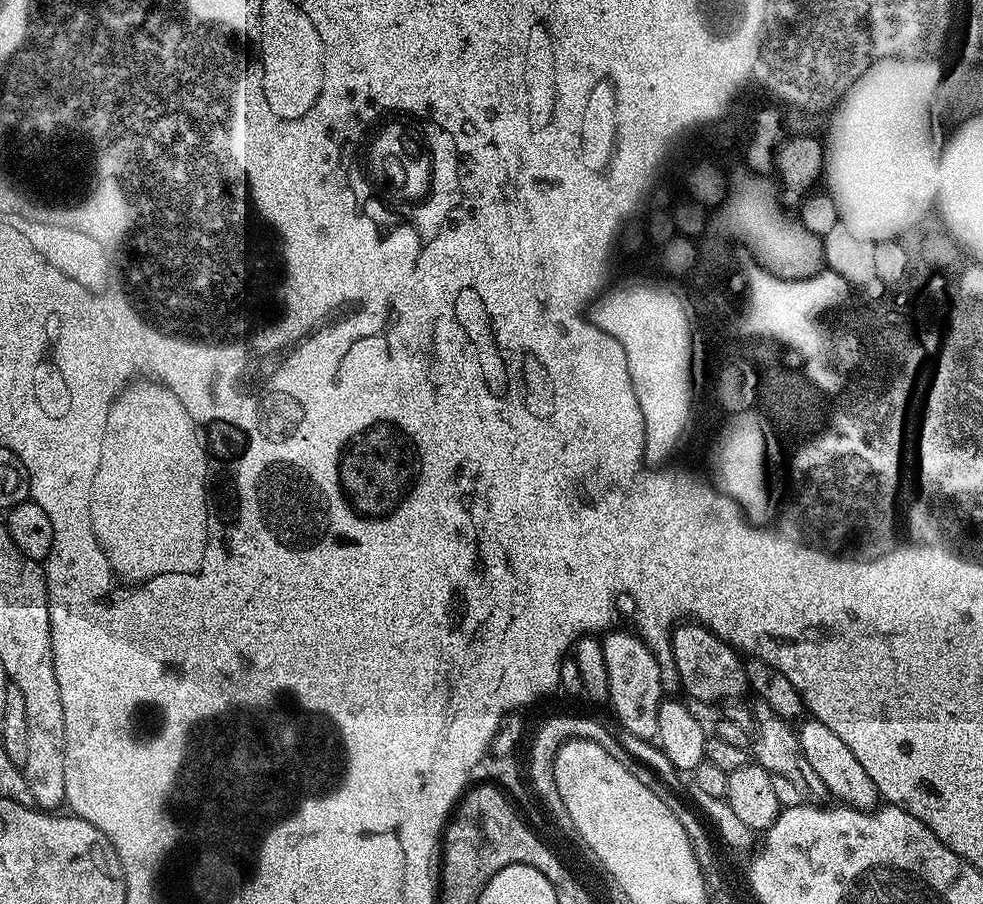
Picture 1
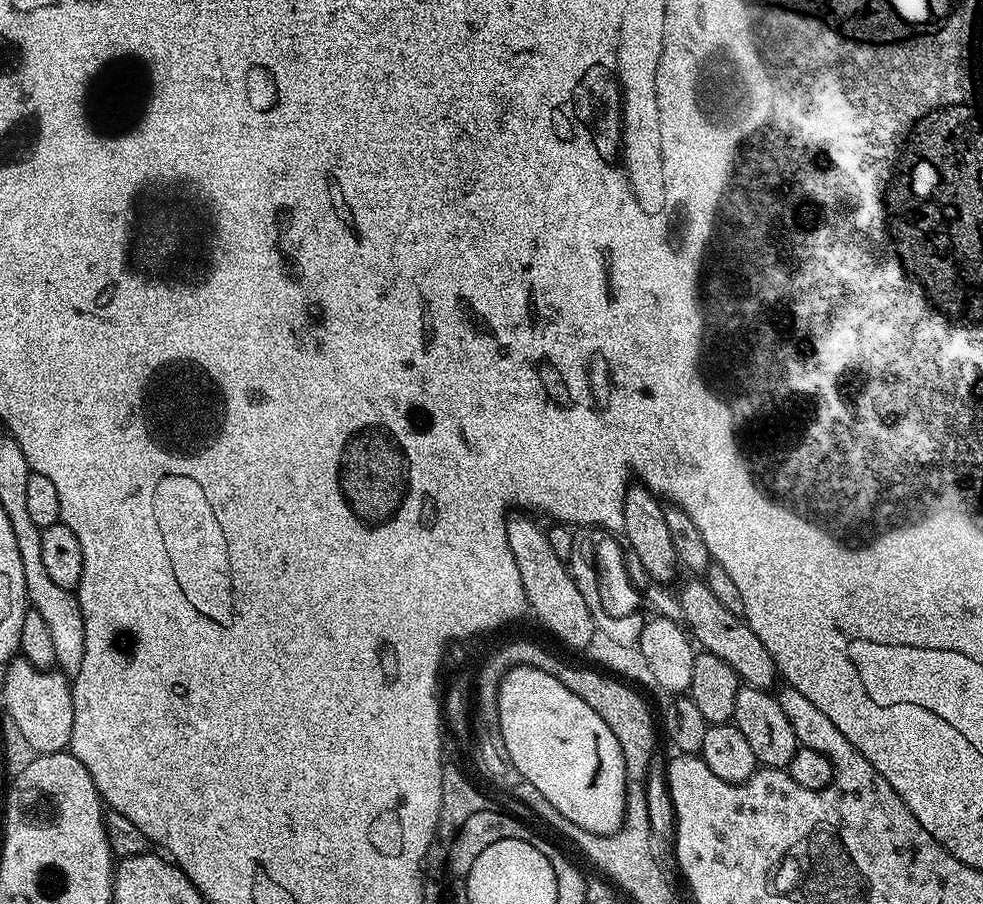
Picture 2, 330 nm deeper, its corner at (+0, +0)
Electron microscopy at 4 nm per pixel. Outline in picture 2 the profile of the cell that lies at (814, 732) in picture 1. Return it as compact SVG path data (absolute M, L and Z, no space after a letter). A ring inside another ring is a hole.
M688 578L680 592L678 590L678 599L679 615L691 639L703 651L714 654L714 658L722 658L722 662L726 662L726 666L730 666L730 670L734 670L744 684L765 690L773 687L771 684L778 680L774 658L770 658L770 650L762 646L758 634L750 630L748 621L743 616L730 614L730 610L726 610L726 606L714 598L714 590L710 590L710 586L700 578Z

